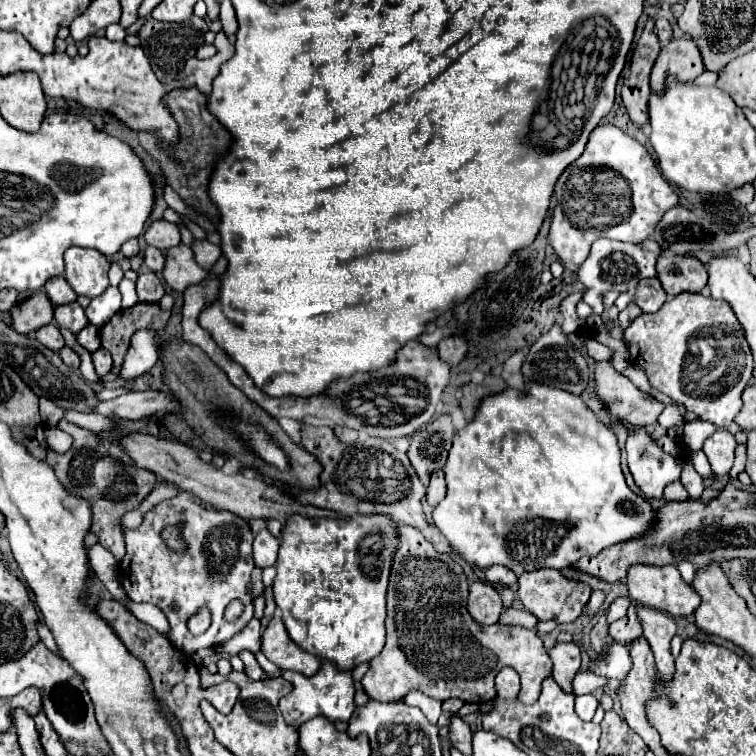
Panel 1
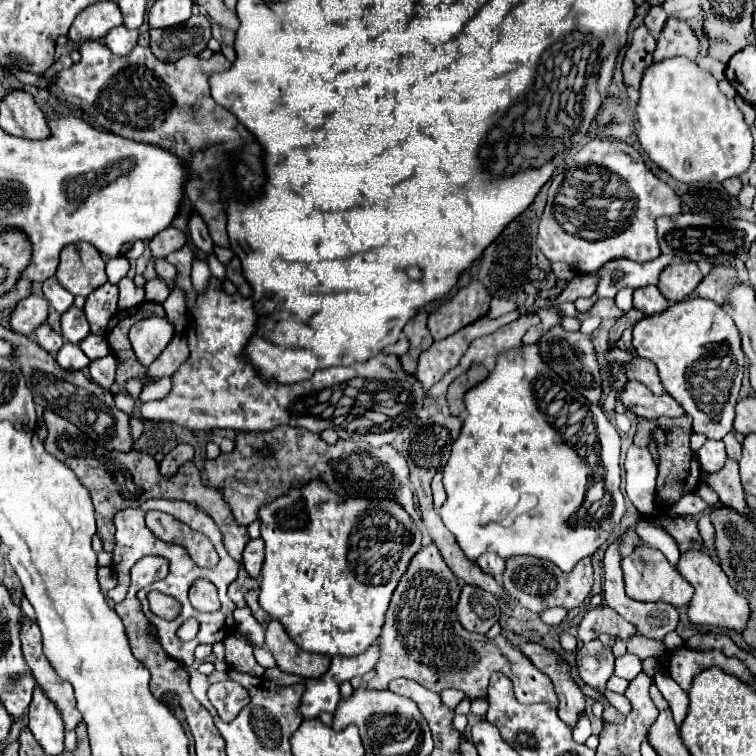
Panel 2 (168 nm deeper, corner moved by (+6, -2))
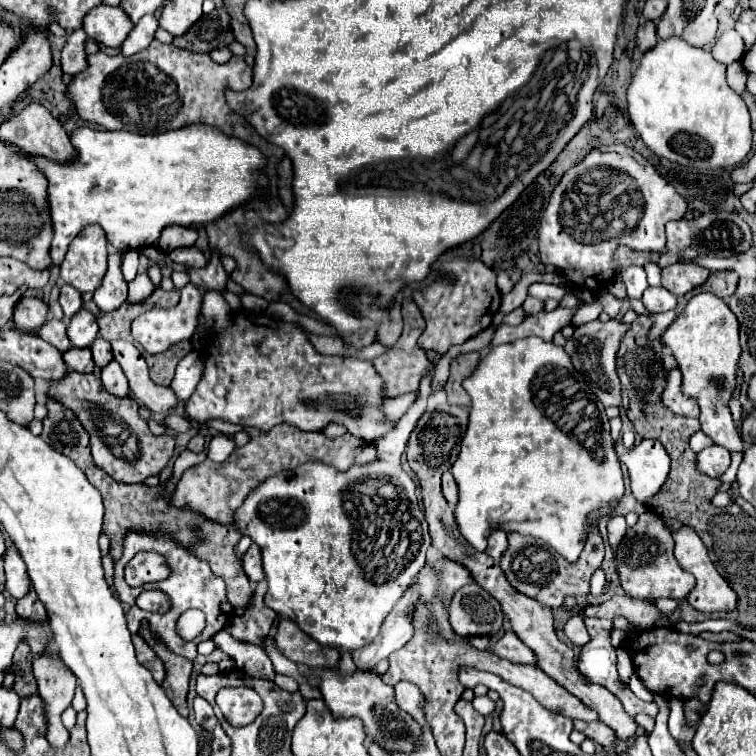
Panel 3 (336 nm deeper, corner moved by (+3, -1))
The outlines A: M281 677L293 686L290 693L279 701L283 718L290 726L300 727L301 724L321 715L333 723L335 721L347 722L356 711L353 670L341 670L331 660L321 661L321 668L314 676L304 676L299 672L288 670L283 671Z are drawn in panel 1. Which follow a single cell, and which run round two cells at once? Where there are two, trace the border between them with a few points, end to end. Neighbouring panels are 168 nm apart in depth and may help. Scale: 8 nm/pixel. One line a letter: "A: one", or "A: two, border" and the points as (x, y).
A: one

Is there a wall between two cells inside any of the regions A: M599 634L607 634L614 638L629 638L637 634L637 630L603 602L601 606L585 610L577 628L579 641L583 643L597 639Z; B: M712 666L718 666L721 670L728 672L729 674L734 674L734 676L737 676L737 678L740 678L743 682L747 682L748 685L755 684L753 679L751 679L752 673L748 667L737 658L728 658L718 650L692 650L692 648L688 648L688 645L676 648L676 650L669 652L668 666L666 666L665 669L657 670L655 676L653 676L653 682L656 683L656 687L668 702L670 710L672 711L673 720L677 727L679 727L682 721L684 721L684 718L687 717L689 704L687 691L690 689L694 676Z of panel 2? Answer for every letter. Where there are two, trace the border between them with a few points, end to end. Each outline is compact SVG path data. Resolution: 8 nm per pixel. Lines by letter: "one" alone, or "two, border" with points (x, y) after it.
A: one
B: two, border (665, 669), (675, 681), (686, 691)

